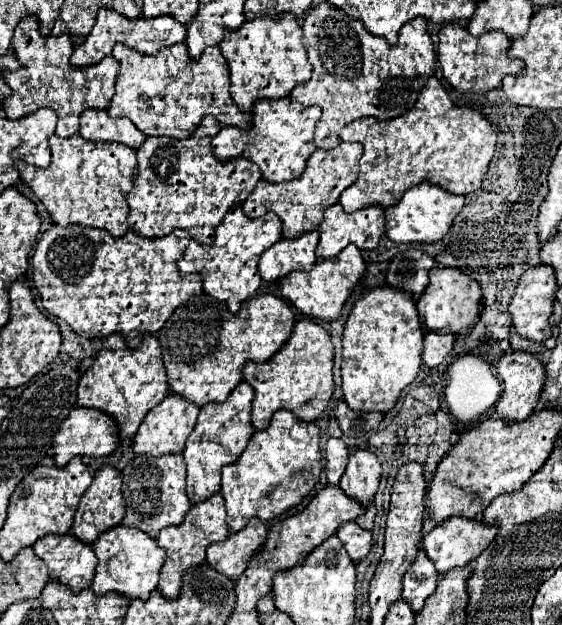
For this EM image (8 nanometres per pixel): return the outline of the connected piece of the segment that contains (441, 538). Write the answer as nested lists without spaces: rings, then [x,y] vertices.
[[[454,516],[454,518],[448,518],[444,520],[442,524],[438,524],[436,528],[432,528],[426,536],[424,536],[424,550],[428,554],[428,558],[434,562],[436,570],[440,574],[448,572],[450,568],[456,568],[456,566],[466,566],[470,564],[474,558],[478,558],[480,552],[484,552],[490,542],[496,538],[498,534],[498,528],[496,526],[490,526],[486,524],[484,520],[480,518],[462,518],[462,516]]]

